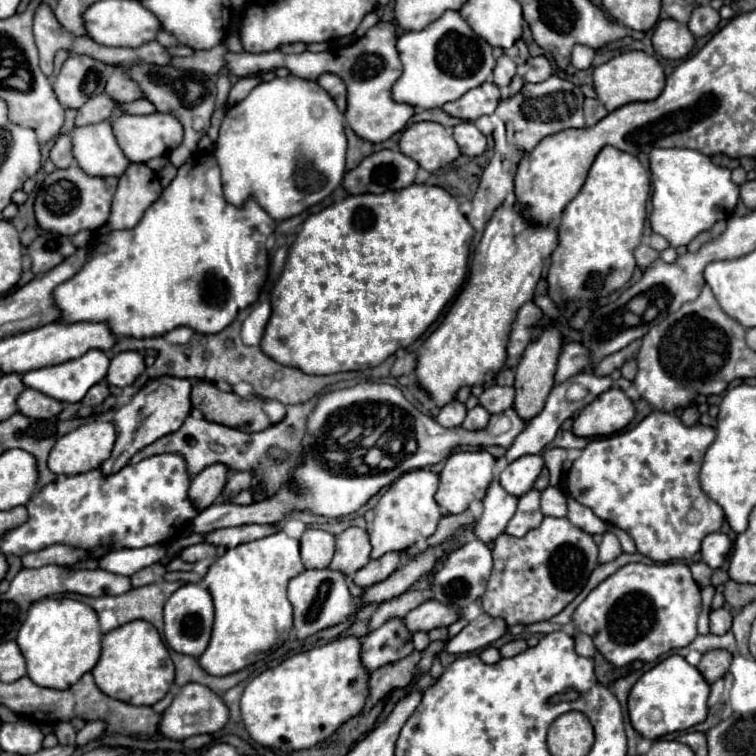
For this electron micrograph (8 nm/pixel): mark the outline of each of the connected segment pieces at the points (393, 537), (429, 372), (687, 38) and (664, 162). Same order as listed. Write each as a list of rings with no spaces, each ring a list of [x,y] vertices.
[[[417,469],[401,475],[379,499],[375,507],[375,519],[369,523],[367,531],[371,537],[371,559],[379,559],[391,551],[403,551],[413,545],[419,537],[431,537],[441,519],[441,507],[435,503],[433,495],[439,487],[439,475],[429,469]]]
[[[513,205],[509,209],[499,207],[491,221],[485,227],[485,233],[481,237],[481,243],[477,245],[469,269],[469,279],[463,287],[463,291],[457,295],[455,303],[449,307],[447,315],[439,323],[439,327],[423,341],[417,363],[415,363],[415,381],[421,383],[423,391],[429,391],[431,401],[441,409],[445,403],[451,403],[457,397],[457,391],[461,387],[475,387],[475,385],[491,385],[499,369],[505,365],[507,359],[507,335],[509,325],[515,319],[515,311],[533,299],[533,291],[537,281],[541,279],[543,261],[551,255],[551,251],[557,247],[557,231],[549,227],[533,227],[525,223],[525,217],[521,215],[521,205]]]
[[[661,19],[653,31],[653,47],[659,57],[685,59],[693,49],[695,37],[685,23],[673,19]]]
[[[661,149],[649,153],[651,167],[651,215],[653,233],[663,235],[673,247],[689,245],[701,231],[711,229],[717,221],[729,219],[739,201],[739,185],[731,181],[727,167],[717,167],[707,155],[693,149]]]

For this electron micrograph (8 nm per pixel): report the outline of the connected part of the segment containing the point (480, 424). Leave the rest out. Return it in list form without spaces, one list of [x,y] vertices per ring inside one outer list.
[[[477,405],[475,409],[471,409],[469,413],[467,413],[467,417],[465,417],[465,421],[463,421],[463,425],[461,427],[465,427],[465,429],[469,429],[469,431],[479,431],[479,429],[485,429],[487,427],[487,423],[489,423],[489,411],[487,409],[483,409],[481,405]]]

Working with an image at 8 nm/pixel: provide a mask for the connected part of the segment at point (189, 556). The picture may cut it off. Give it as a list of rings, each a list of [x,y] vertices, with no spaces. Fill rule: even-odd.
[[[199,543],[199,545],[191,545],[191,547],[183,549],[179,557],[181,557],[183,561],[187,561],[187,563],[195,563],[195,561],[205,559],[207,555],[213,555],[215,551],[217,551],[217,547],[213,547],[213,545],[209,545],[209,543]]]

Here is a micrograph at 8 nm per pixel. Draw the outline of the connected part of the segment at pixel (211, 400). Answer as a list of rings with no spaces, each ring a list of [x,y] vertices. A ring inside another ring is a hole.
[[[199,381],[191,391],[193,409],[201,411],[211,423],[221,423],[239,431],[263,431],[271,425],[259,401],[247,401],[231,391],[221,391],[211,383]]]

